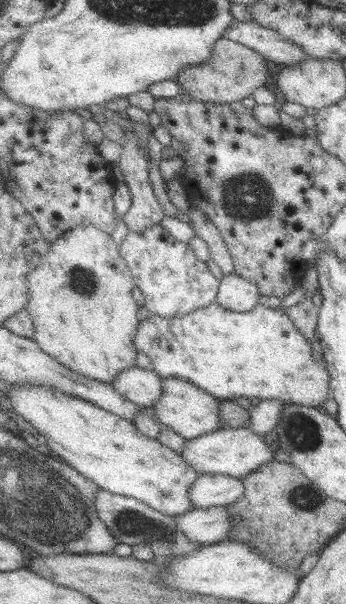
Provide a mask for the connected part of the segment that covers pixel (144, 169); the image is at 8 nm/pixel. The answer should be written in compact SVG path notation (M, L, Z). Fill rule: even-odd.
M128 118L132 128L124 128L124 133L126 134L126 142L121 144L121 154L118 162L119 168L123 171L125 180L130 186L133 195L133 204L129 209L129 212L122 217L122 220L126 222L126 227L128 232L140 232L143 234L146 230L157 226L163 218L165 218L165 211L155 194L155 189L150 181L150 165L147 162L147 158L143 155L143 151L139 151L141 146L146 146L147 136L150 135L150 130L146 124L142 122L135 122L132 118ZM133 130L133 131L131 131Z

